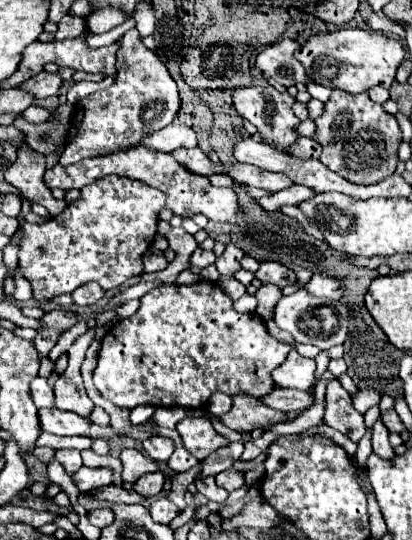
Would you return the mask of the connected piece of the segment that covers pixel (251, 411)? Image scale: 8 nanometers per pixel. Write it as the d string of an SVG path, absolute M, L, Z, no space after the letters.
M235 396L233 408L219 416L219 420L235 430L235 432L253 432L253 430L265 430L279 422L289 422L287 414L279 414L277 410L265 406L261 400L253 400L251 396Z

